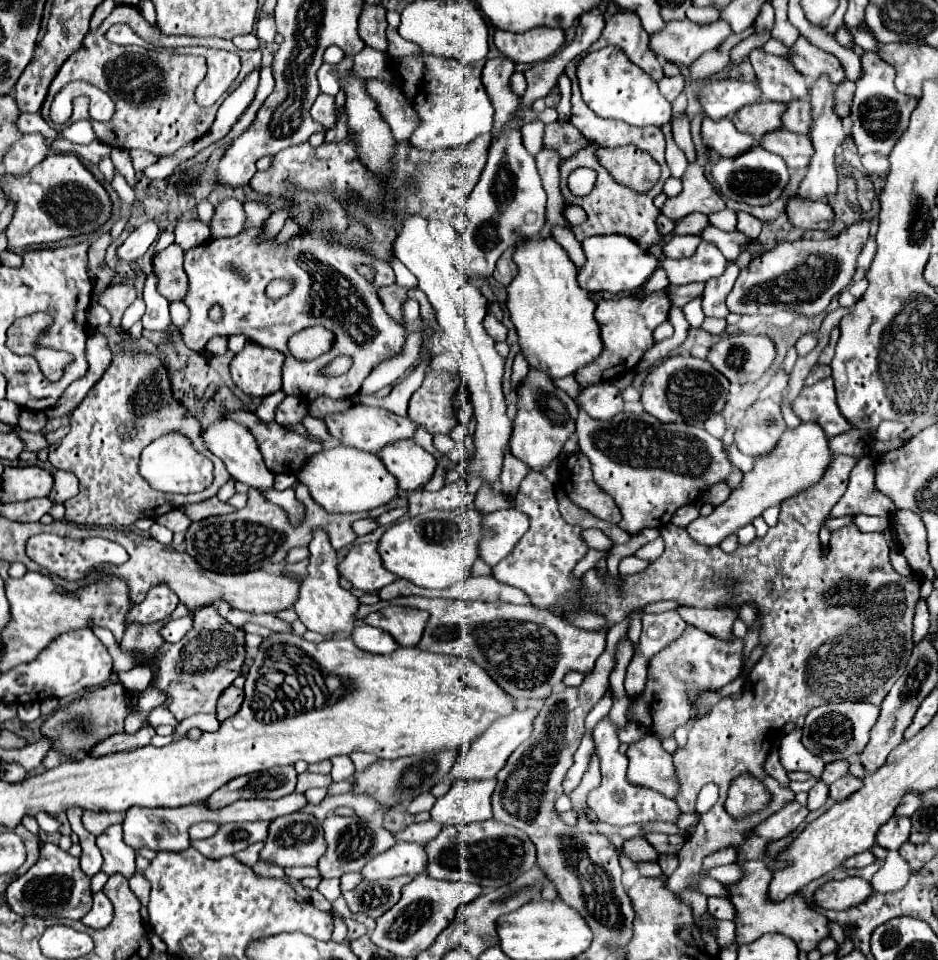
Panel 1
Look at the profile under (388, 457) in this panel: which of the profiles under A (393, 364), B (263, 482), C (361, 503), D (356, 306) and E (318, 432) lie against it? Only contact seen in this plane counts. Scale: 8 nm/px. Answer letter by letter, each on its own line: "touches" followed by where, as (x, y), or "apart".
A: apart
B: apart
C: touches (389, 473)
D: apart
E: apart

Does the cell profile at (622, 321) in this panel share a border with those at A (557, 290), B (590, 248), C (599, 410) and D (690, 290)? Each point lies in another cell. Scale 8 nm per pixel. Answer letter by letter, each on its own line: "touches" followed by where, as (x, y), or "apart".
A: touches (599, 337)
B: touches (622, 293)
C: touches (596, 383)
D: touches (668, 297)

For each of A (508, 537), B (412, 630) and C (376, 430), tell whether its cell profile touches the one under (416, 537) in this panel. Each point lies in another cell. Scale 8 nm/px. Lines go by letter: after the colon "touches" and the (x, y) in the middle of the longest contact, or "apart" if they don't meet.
A: touches (480, 537)
B: apart
C: apart

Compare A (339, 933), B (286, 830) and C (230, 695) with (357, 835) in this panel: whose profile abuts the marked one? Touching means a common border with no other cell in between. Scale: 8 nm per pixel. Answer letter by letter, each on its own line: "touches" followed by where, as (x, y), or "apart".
A: apart
B: touches (325, 841)
C: apart

